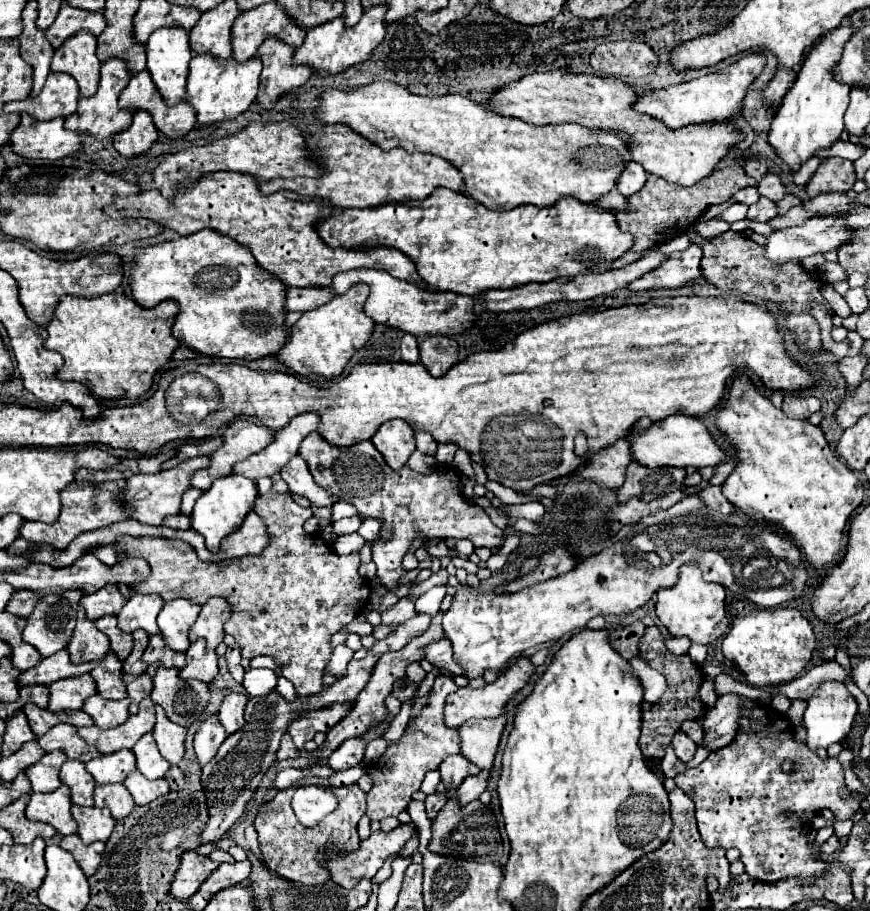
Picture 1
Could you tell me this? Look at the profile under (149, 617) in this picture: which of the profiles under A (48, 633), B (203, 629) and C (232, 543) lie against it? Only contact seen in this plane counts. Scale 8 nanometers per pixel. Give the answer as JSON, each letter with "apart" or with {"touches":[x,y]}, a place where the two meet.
{"A":"apart","B":"apart","C":"apart"}

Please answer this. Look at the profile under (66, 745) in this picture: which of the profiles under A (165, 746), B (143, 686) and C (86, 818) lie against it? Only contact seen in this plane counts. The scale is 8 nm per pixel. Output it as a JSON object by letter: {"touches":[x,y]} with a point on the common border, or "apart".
{"A":"apart","B":"apart","C":"apart"}

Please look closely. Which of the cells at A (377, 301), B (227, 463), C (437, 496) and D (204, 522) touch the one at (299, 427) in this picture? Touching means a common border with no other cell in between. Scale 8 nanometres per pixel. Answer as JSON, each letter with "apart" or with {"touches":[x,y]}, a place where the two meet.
{"A":"apart","B":{"touches":[254,453]},"C":{"touches":[304,438]},"D":{"touches":[245,476]}}

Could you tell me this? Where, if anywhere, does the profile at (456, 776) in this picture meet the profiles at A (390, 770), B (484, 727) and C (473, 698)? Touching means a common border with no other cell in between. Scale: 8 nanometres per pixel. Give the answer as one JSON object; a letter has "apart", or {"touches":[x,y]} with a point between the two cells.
{"A":{"touches":[446,758]},"B":{"touches":[470,761]},"C":"apart"}

